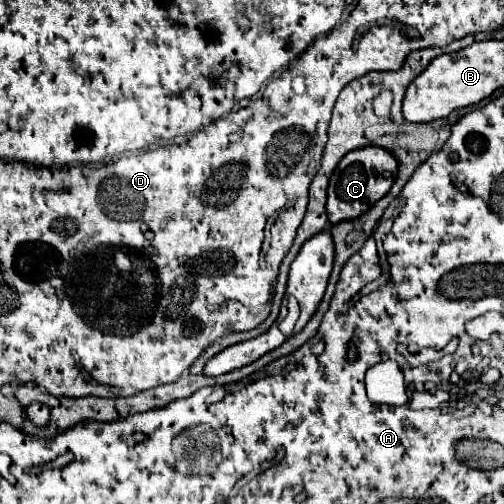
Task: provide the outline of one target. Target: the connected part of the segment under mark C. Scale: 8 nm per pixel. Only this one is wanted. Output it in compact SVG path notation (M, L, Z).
M367 145L355 151L349 151L339 165L335 167L331 179L329 179L329 189L327 189L327 215L331 223L355 219L361 213L365 213L373 203L377 203L381 197L389 193L397 179L399 171L399 161L397 157L377 145Z

